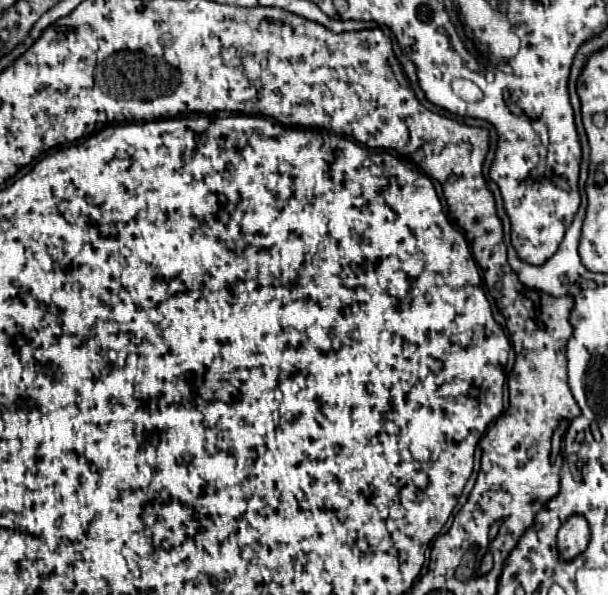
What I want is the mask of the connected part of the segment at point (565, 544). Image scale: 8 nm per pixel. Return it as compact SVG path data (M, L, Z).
M572 515L558 531L558 555L562 561L572 561L576 555L584 553L590 541L590 529L586 519Z

